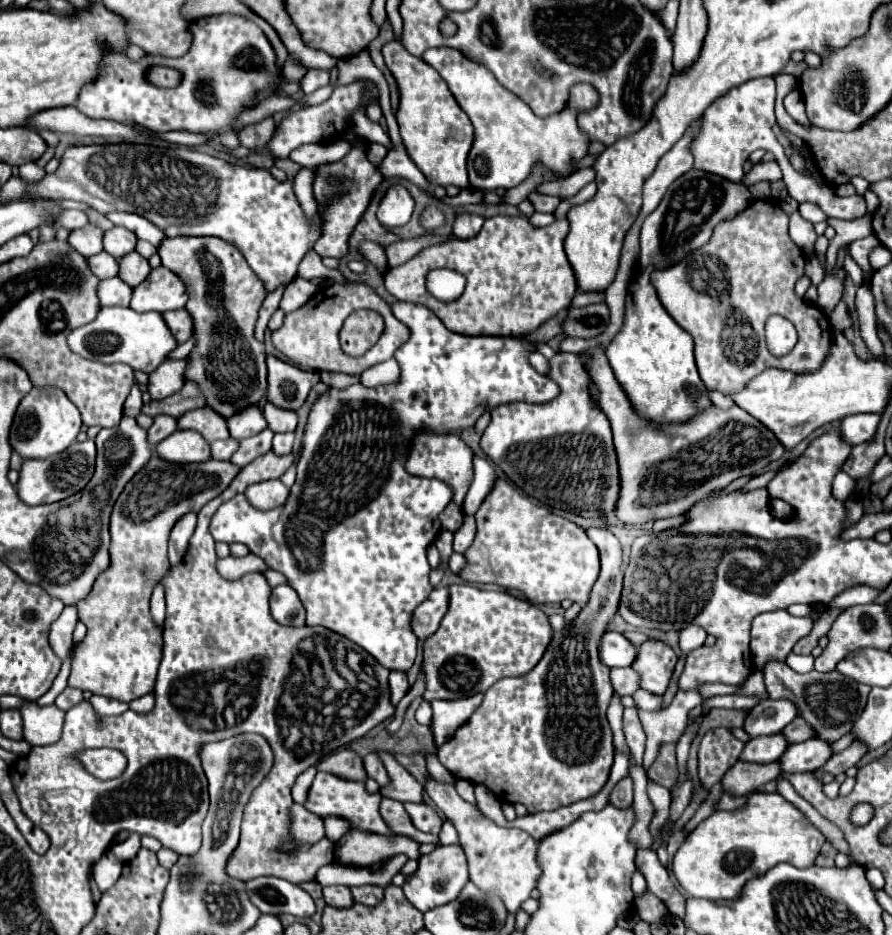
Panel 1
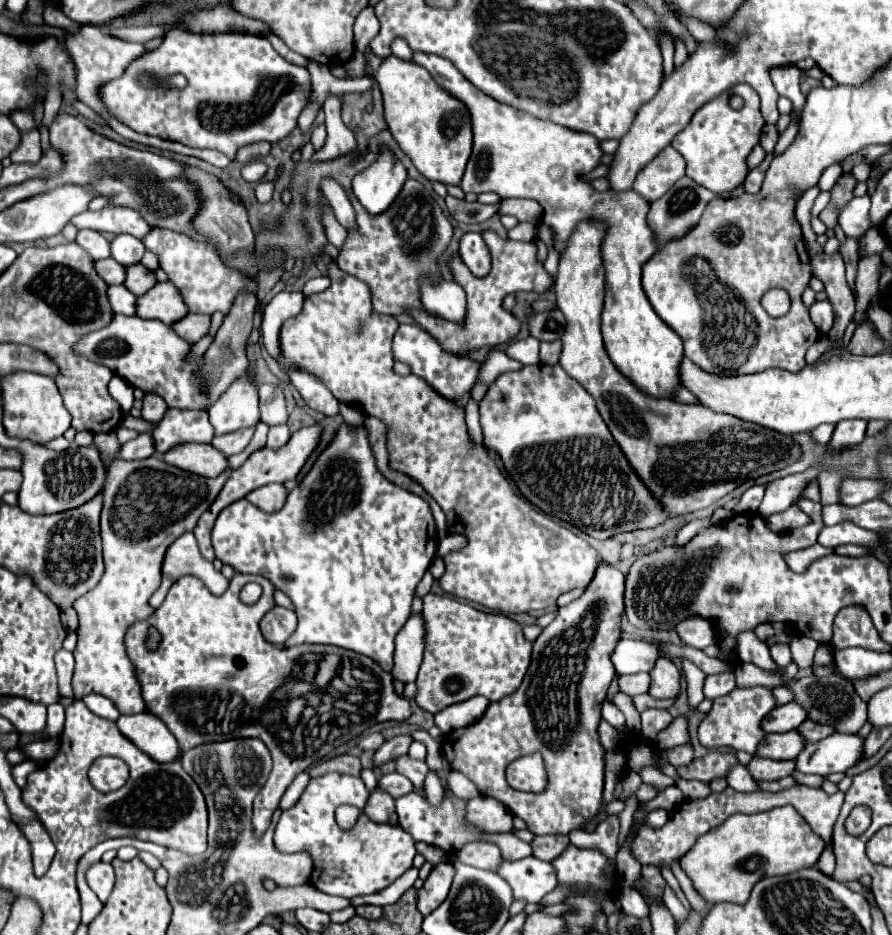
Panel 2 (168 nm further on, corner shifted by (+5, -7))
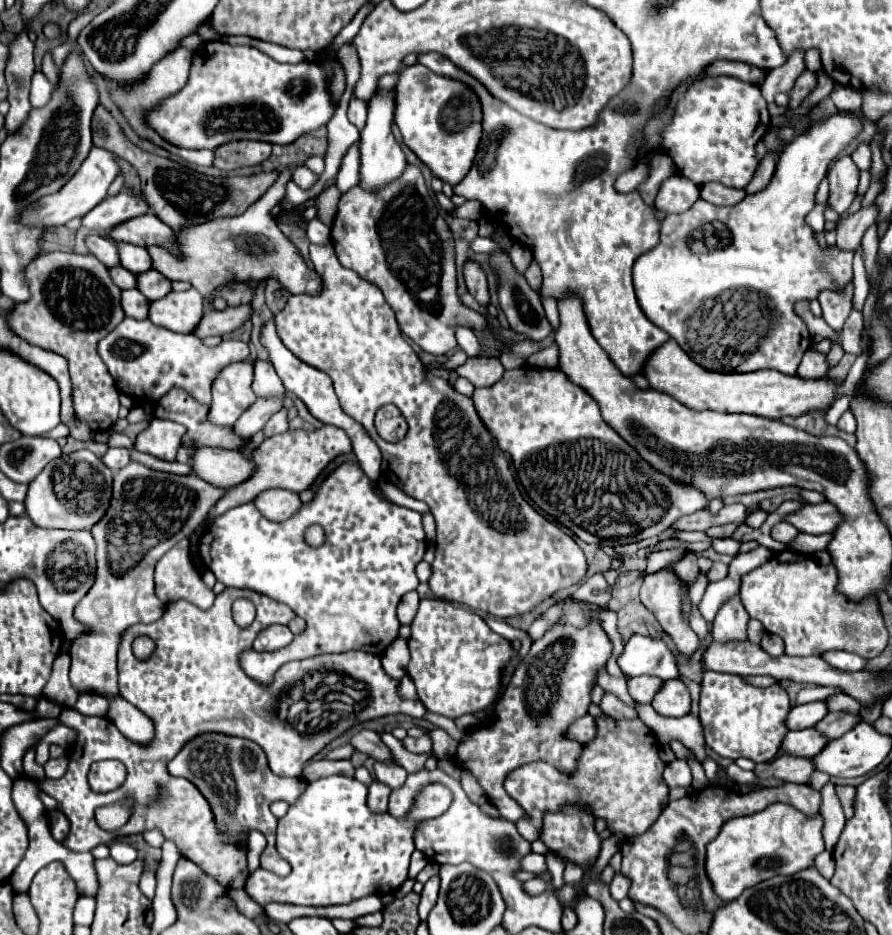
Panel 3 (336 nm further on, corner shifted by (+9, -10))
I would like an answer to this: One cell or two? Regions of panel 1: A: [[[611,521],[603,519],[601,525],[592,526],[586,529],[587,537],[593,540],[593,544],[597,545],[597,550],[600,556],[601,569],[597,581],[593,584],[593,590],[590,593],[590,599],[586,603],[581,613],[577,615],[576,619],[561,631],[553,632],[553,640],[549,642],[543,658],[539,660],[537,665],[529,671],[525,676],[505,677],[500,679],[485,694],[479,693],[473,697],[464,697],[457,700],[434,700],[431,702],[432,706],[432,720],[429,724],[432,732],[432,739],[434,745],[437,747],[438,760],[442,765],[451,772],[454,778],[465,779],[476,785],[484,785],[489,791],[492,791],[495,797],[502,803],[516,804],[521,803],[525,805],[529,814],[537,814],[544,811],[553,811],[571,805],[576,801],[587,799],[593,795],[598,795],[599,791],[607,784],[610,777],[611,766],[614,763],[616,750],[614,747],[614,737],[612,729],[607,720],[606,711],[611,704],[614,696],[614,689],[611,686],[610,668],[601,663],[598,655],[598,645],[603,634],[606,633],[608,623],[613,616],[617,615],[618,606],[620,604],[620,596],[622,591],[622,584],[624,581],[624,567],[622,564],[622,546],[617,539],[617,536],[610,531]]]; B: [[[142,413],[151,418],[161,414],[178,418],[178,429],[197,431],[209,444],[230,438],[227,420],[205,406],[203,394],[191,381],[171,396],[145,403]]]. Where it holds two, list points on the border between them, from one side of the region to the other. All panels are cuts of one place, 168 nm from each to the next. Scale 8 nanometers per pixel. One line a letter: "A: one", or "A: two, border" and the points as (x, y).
A: two, border (484, 694), (481, 702), (469, 718), (443, 744), (437, 747)
B: two, border (204, 406), (188, 410), (177, 417)

